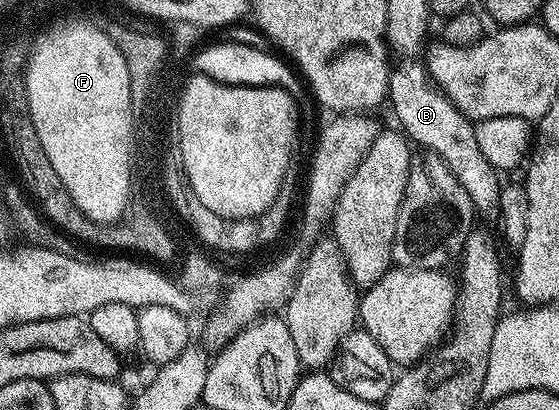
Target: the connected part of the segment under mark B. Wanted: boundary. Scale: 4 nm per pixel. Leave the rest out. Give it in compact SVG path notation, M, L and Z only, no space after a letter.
M424 59L401 60L392 65L387 104L388 107L393 107L393 112L401 123L398 124L400 131L404 132L418 149L439 154L439 158L447 162L451 174L455 174L463 190L467 190L474 209L496 209L503 184L502 181L497 181L498 173L479 150L474 121L463 115L445 97L445 91L430 76Z

